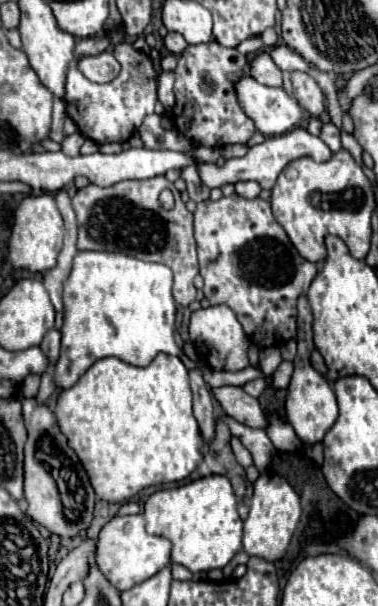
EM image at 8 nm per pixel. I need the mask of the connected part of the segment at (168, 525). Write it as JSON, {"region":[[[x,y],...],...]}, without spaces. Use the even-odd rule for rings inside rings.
{"region":[[[208,476],[194,480],[182,488],[154,492],[144,504],[146,532],[164,536],[172,542],[172,562],[182,564],[190,572],[208,572],[214,568],[224,568],[242,550],[242,520],[236,510],[236,496],[232,484],[226,476]]]}

